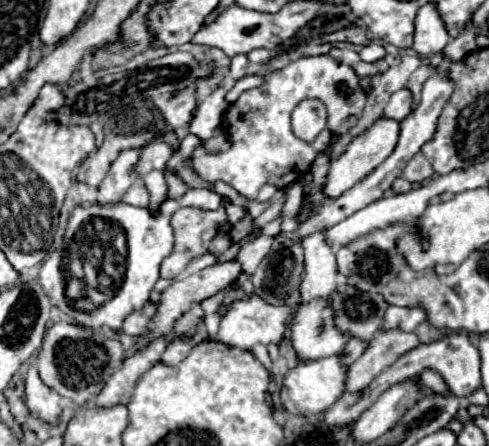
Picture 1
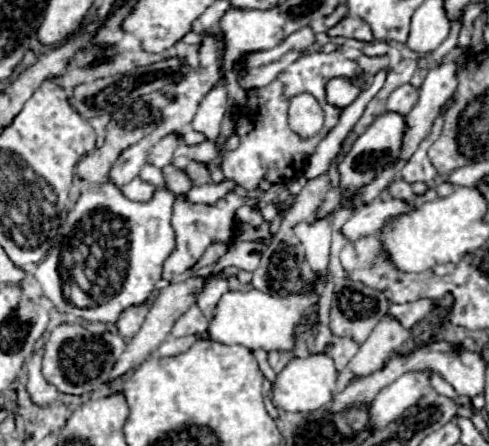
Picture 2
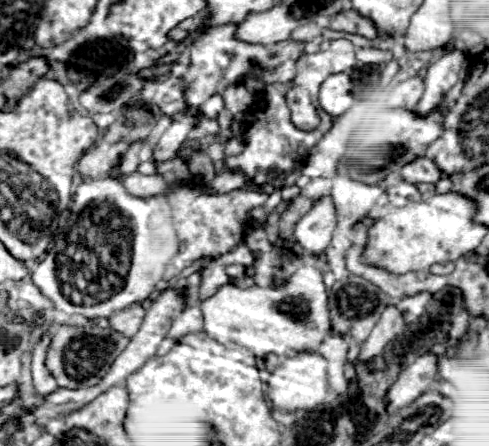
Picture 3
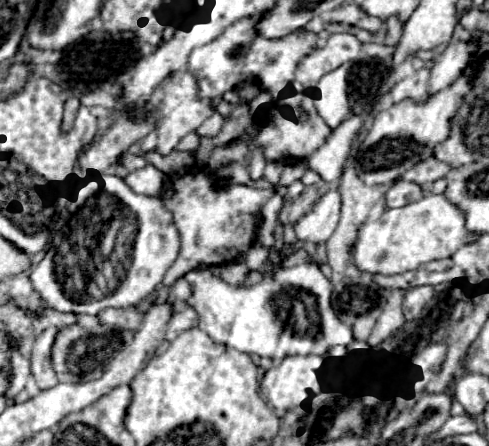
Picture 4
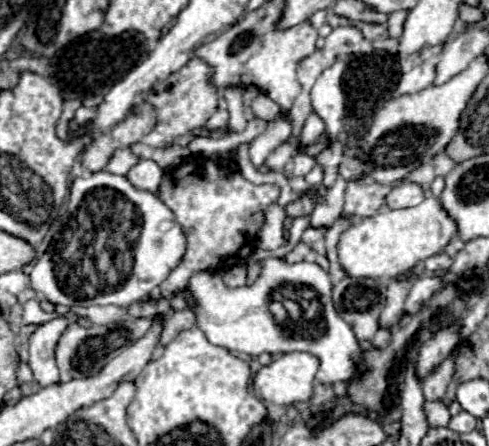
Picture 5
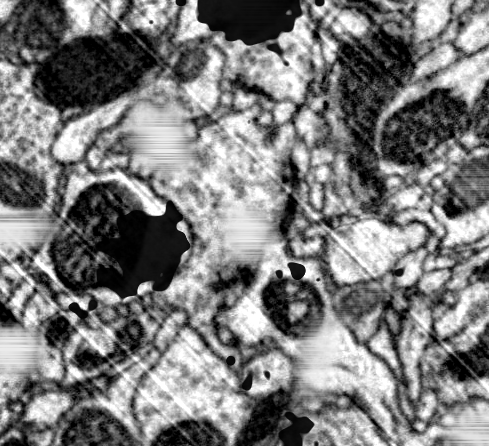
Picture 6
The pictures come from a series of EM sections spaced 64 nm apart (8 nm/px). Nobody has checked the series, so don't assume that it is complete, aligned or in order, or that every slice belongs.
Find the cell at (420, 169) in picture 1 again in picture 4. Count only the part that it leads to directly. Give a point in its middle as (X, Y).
(428, 172)

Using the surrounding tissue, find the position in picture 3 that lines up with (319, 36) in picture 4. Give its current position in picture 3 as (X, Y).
(319, 36)

